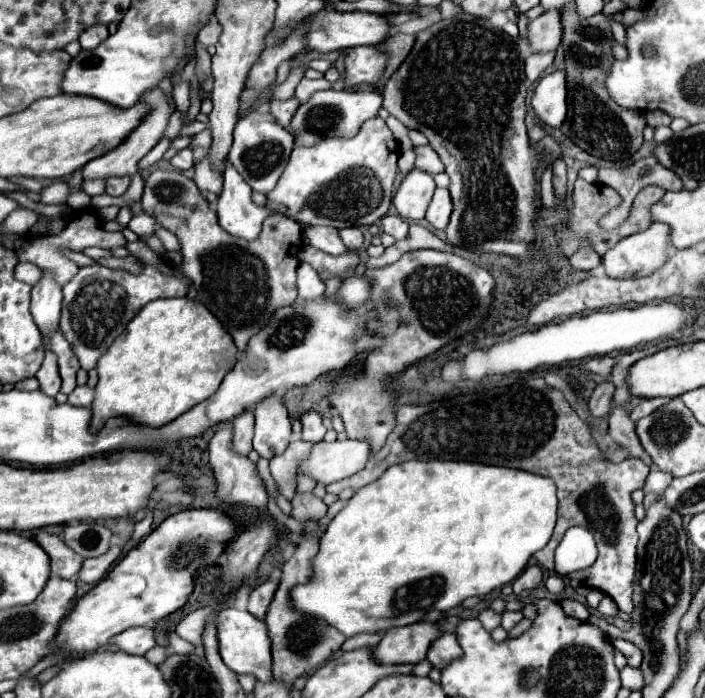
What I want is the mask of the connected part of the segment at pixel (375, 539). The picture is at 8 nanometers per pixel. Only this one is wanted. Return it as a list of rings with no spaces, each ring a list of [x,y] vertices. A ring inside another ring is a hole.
[[[410,460],[404,464],[396,464],[384,472],[384,476],[364,488],[360,488],[348,504],[336,514],[336,518],[328,524],[322,540],[320,540],[320,550],[312,560],[312,576],[308,578],[306,584],[296,584],[290,590],[290,602],[296,606],[306,616],[314,616],[324,620],[326,624],[334,626],[340,630],[346,638],[362,634],[362,632],[386,632],[390,628],[398,626],[408,626],[418,620],[422,620],[430,610],[450,610],[462,604],[470,596],[486,596],[492,590],[512,582],[528,564],[530,556],[538,550],[542,550],[554,530],[556,524],[556,510],[558,510],[558,500],[556,500],[556,484],[544,476],[530,474],[524,470],[512,470],[512,468],[500,468],[500,466],[486,466],[486,464],[476,464],[476,462],[420,462],[420,460]]]

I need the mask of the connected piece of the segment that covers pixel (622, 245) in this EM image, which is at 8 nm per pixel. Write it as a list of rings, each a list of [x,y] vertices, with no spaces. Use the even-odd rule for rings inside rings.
[[[654,222],[648,230],[628,236],[620,240],[612,250],[608,250],[602,256],[602,266],[604,266],[604,272],[612,278],[636,278],[640,270],[644,270],[644,276],[648,276],[654,270],[658,270],[674,252],[676,250],[672,248],[672,244],[668,244],[668,226]]]

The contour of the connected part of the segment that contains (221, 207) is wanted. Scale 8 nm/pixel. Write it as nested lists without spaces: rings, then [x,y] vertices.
[[[226,164],[224,190],[218,198],[216,214],[220,226],[228,234],[244,240],[254,240],[262,230],[264,218],[276,214],[270,208],[254,204],[250,194],[252,190],[244,182],[244,178],[232,168],[232,164]]]

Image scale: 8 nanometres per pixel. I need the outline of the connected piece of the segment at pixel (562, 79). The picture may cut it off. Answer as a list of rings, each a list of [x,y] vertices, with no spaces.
[[[552,72],[536,84],[532,108],[538,120],[550,128],[560,128],[566,118],[566,74]]]

